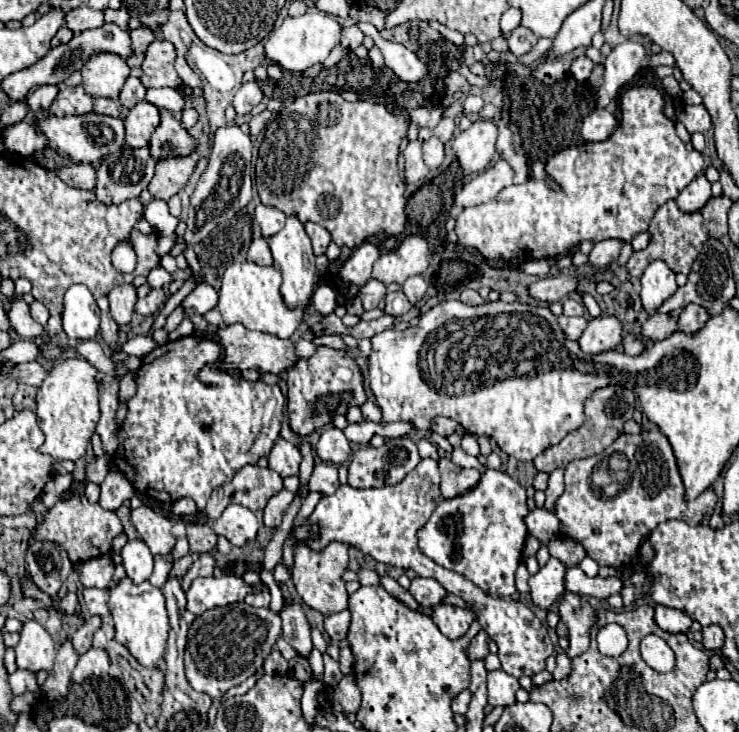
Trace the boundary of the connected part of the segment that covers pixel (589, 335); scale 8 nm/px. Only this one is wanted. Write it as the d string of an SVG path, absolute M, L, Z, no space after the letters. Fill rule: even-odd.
M615 316L591 318L583 336L579 338L579 346L587 354L613 350L619 346L619 342L621 342L621 322Z

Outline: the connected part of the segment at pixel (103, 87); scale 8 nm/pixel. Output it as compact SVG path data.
M103 54L93 56L81 70L83 88L93 98L117 100L125 80L129 78L129 66L123 58Z

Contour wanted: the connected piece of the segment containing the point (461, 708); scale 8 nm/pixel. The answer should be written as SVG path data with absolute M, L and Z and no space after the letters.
M463 690L459 696L455 696L451 708L455 714L465 714L467 712L467 706L471 702L471 690Z

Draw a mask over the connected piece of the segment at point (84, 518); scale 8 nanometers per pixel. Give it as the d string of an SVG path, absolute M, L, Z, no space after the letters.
M73 496L67 500L59 500L43 518L41 526L35 532L35 540L57 542L67 548L71 562L85 562L95 556L103 556L111 550L111 542L115 536L123 534L123 524L115 512L103 510L99 504L89 504L85 496Z

